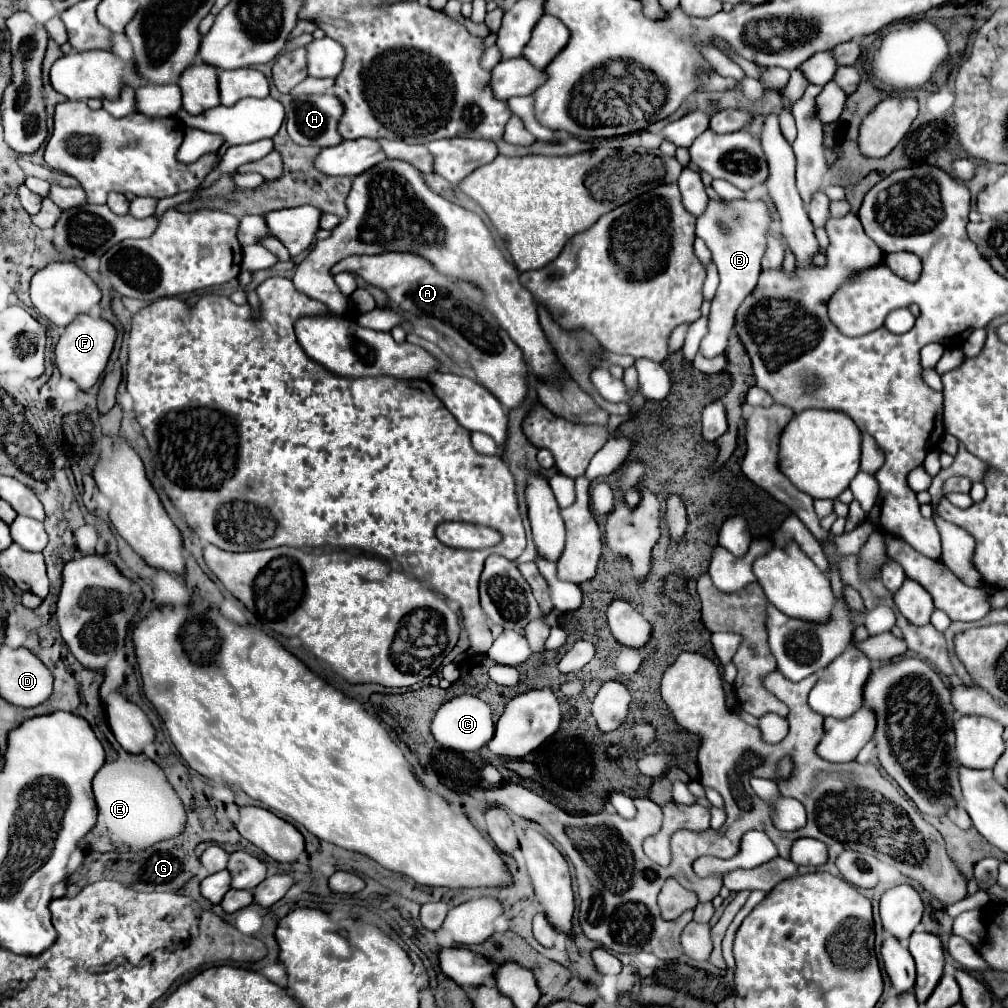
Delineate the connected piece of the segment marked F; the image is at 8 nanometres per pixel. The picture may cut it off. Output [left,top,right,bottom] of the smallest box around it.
[54,313,116,389]

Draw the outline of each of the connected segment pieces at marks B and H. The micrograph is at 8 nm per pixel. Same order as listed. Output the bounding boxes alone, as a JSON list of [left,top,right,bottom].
[[696,199,770,359],[286,95,344,147]]

